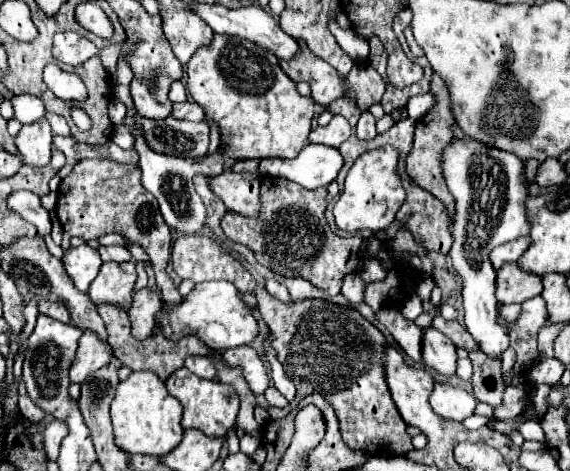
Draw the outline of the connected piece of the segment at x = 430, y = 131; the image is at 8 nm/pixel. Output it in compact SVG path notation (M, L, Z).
M433 74L431 92L437 96L437 104L433 106L433 110L429 114L425 114L423 118L419 118L417 124L415 124L415 142L413 142L411 152L405 158L405 170L407 170L409 178L415 184L419 184L421 188L427 188L427 192L431 192L433 196L437 196L449 208L449 214L453 214L455 202L453 202L453 196L447 192L447 186L445 186L445 180L441 176L439 164L441 164L441 150L453 140L451 124L455 122L455 118L453 118L453 112L451 112L451 98L449 98L447 86L443 84L441 76L437 76L437 74Z

